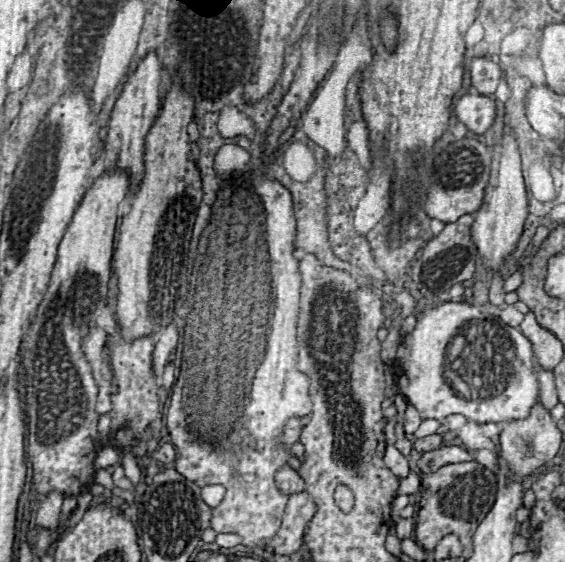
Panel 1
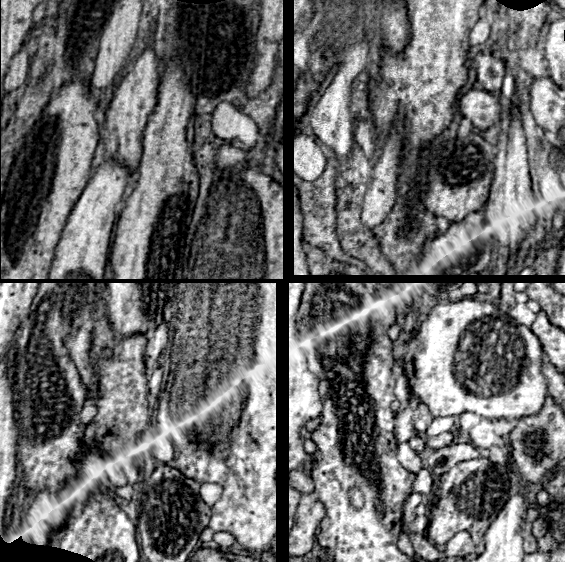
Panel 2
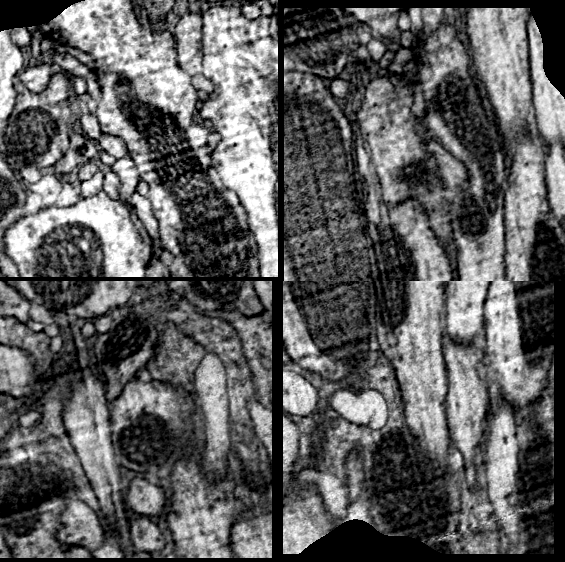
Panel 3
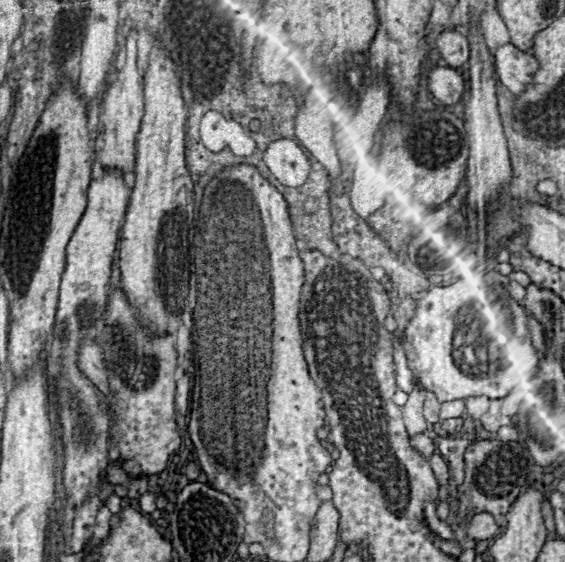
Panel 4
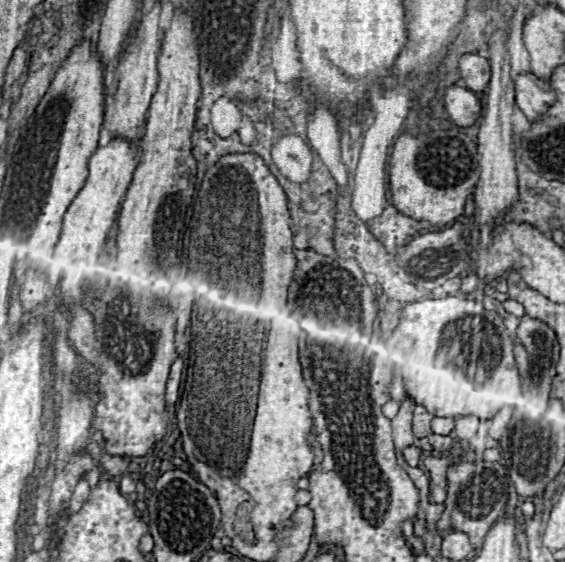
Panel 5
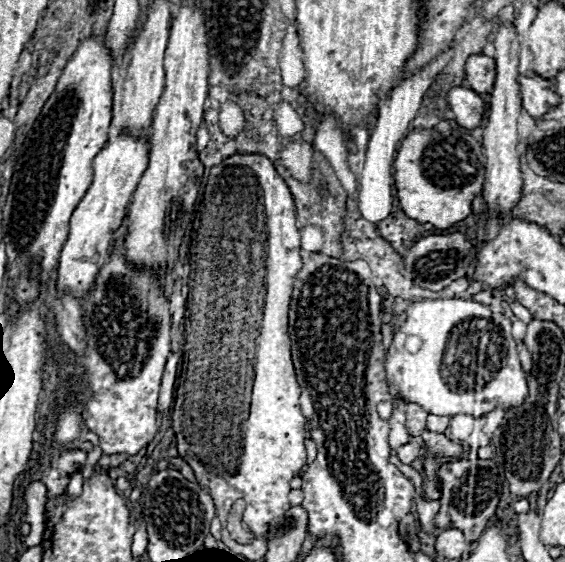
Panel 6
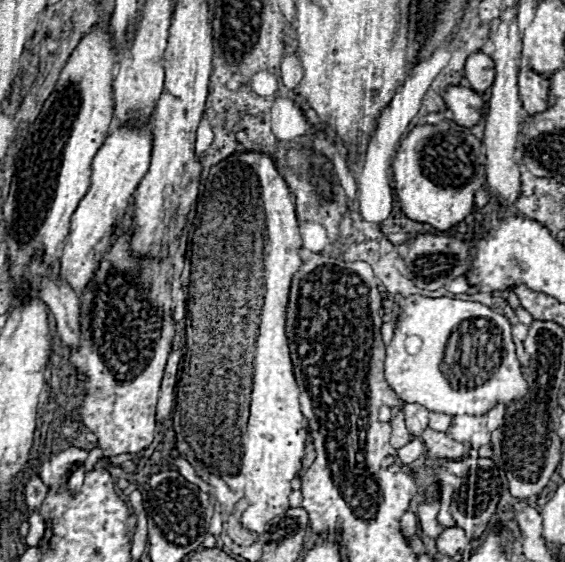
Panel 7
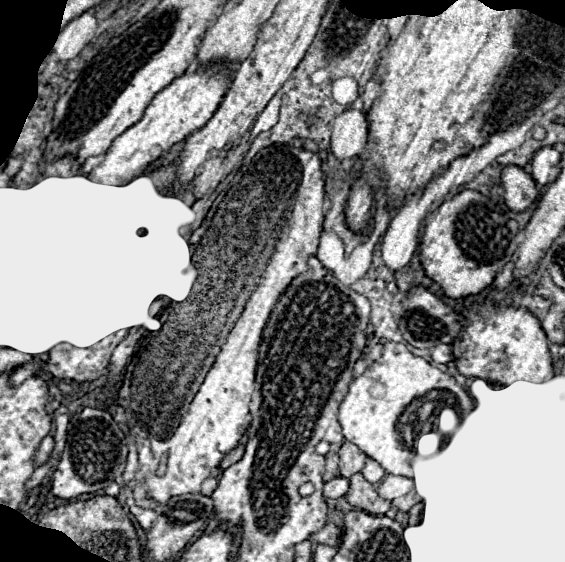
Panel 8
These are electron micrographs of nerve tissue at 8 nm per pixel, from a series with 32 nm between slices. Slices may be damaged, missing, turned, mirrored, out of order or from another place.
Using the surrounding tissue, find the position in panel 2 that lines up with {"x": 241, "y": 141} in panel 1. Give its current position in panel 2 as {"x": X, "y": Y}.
{"x": 237, "y": 141}

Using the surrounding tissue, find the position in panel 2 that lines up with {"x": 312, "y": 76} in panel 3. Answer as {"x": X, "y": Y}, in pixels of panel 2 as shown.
{"x": 186, "y": 472}

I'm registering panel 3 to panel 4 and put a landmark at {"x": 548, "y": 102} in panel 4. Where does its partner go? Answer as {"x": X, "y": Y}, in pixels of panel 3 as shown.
{"x": 43, "y": 502}

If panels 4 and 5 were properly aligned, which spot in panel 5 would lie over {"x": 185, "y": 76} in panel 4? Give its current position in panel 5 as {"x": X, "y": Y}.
{"x": 201, "y": 60}

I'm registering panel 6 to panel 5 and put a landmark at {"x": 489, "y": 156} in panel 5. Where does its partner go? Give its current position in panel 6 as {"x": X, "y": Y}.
{"x": 495, "y": 158}

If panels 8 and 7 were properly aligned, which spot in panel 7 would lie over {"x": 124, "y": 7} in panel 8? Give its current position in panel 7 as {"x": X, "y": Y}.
{"x": 29, "y": 92}

